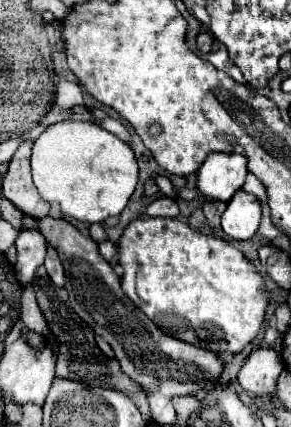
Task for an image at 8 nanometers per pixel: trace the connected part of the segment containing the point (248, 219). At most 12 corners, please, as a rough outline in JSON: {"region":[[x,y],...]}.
{"region":[[239,190],[221,216],[223,232],[249,240],[261,222],[261,204]]}

